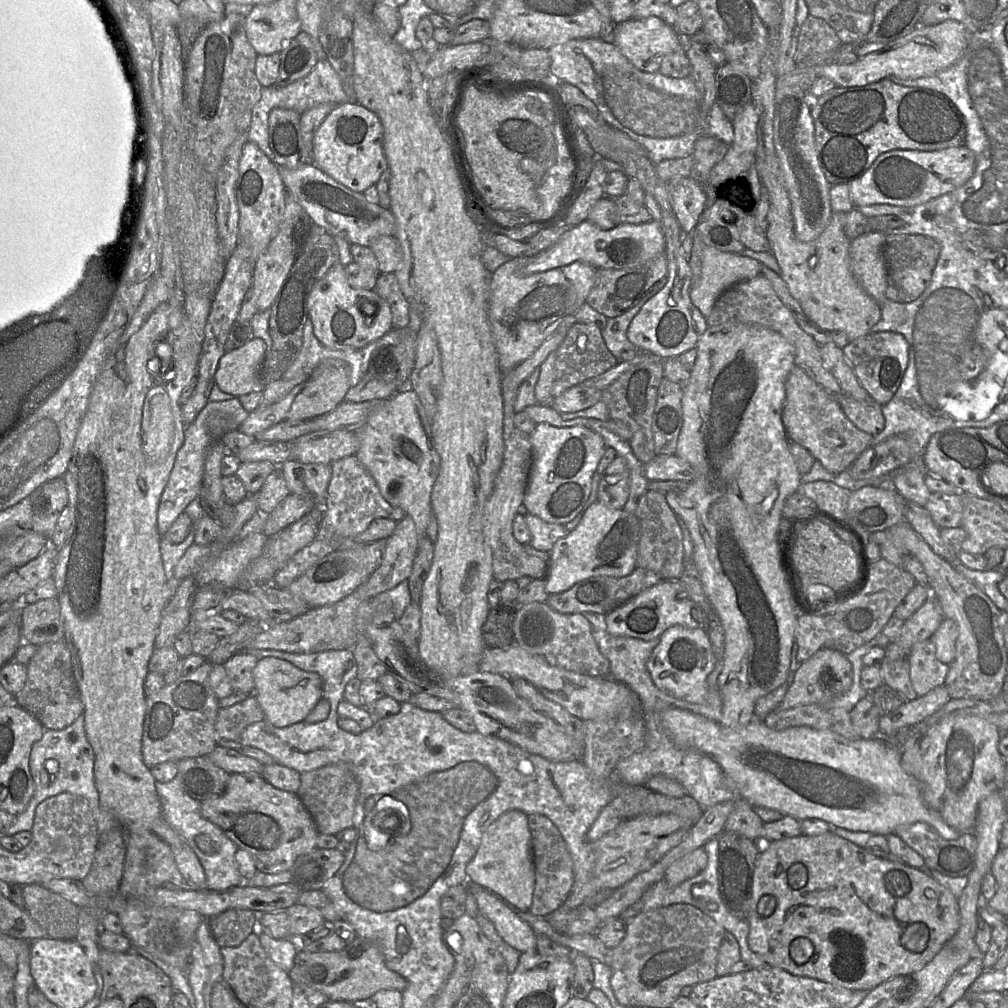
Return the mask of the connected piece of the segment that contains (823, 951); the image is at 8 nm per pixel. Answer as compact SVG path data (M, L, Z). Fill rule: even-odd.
M832 831L821 835L799 835L773 842L761 843L753 872L750 909L747 916L749 948L770 967L802 977L809 977L852 991L872 990L895 976L911 976L921 970L938 954L941 948L957 933L960 927L958 899L954 894L934 879L929 871L918 869L904 862L892 862L877 857L849 840L839 837Z

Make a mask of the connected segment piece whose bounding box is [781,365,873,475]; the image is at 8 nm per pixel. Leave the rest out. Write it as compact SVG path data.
M794 365L786 380L786 399L782 409L782 422L789 441L806 448L821 465L833 474L848 469L852 463L872 445L873 436L858 429L844 414L836 397Z

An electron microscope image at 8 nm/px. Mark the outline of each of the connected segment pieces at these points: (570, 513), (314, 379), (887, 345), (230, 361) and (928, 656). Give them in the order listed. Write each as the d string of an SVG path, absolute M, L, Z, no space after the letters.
M538 423L529 439L533 461L522 504L528 513L545 522L565 525L583 508L592 476L607 446L598 433L584 426L554 427Z
M337 358L320 362L293 400L286 419L312 420L330 413L344 401L350 388L349 365Z
M871 332L866 336L849 341L843 348L845 358L852 366L862 387L880 405L887 404L903 379L908 365L908 343L898 332Z
M255 337L240 348L226 351L215 373L215 383L225 393L239 397L263 391L260 369L266 354L264 340Z
M931 639L914 644L910 650L910 680L918 697L943 685L949 665L940 662L935 655Z

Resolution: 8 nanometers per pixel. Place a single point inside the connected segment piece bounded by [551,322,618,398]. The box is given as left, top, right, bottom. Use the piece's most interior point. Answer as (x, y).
(583, 354)

